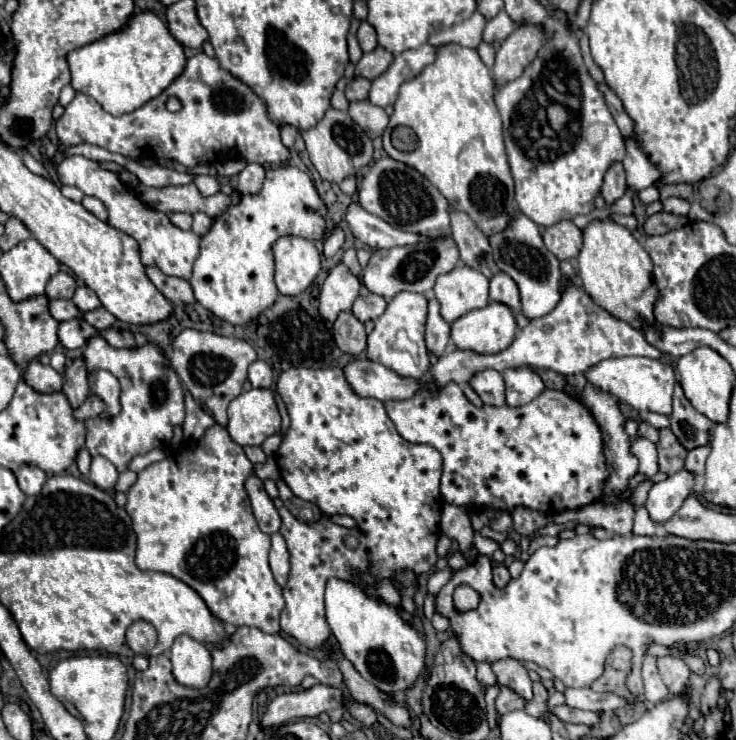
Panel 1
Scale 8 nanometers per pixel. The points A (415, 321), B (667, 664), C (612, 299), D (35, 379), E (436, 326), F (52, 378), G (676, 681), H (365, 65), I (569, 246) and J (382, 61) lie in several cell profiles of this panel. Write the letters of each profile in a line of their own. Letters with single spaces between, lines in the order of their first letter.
A
B G
C
D F
E
H J
I

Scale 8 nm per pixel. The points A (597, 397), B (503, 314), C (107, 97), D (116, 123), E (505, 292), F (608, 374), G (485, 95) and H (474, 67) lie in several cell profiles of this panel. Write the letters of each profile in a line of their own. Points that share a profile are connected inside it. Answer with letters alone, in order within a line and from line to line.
A
B
C
D
E
F
G H

